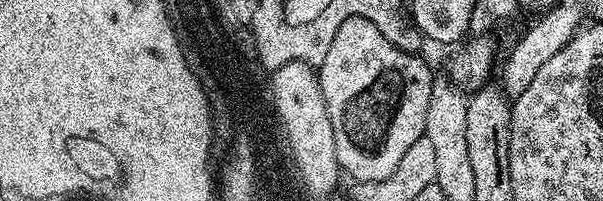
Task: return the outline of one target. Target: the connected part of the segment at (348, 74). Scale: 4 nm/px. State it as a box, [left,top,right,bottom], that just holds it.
[317,17,433,182]

